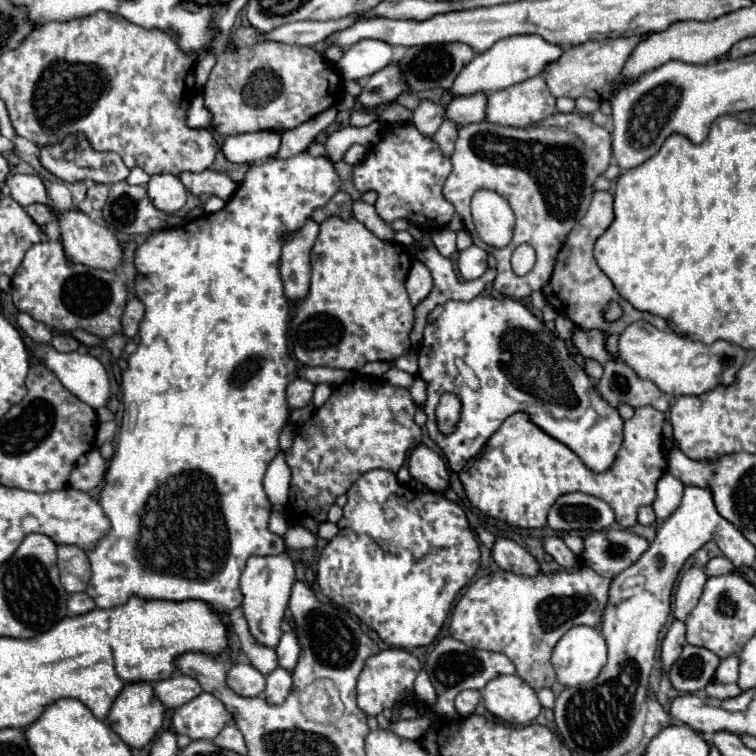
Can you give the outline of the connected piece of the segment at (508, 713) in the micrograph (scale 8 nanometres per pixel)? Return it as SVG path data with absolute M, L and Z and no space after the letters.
M500 675L492 679L482 689L482 701L492 715L514 725L528 725L542 709L534 689L518 675Z

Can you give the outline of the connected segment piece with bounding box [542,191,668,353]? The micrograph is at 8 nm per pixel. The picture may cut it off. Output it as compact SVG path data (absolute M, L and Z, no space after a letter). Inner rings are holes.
M596 191L594 193L594 199L592 199L592 205L588 209L588 213L574 225L572 233L568 233L560 253L558 253L558 259L556 259L556 265L554 265L554 271L552 271L552 277L548 281L548 285L542 287L542 293L546 297L546 301L564 317L572 319L574 325L582 327L582 329L602 329L608 333L608 341L606 341L606 347L610 353L616 353L616 341L618 341L618 335L632 323L636 321L648 321L652 323L654 327L658 329L666 329L668 323L662 319L662 317L656 317L652 313L642 313L638 309L634 309L626 299L622 299L612 281L602 273L602 269L596 265L596 259L592 255L594 251L594 241L608 229L608 225L612 223L614 219L614 213L612 213L612 193L610 191ZM616 301L620 307L622 307L622 317L616 319L616 321L606 321L602 311L608 307L608 303Z

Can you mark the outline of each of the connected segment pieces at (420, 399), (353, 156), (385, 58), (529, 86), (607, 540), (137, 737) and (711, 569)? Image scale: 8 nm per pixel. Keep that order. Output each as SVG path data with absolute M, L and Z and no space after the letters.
M416 377L414 379L414 383L412 383L412 387L410 387L410 395L412 395L412 399L418 403L418 405L422 405L424 401L426 401L426 381L424 379L420 379L420 377Z
M352 145L346 155L344 155L344 161L350 163L350 165L358 165L362 159L364 159L364 153L366 153L366 147L362 145Z
M364 39L342 55L342 59L336 63L336 69L344 79L362 79L380 71L388 63L392 63L392 47L384 41Z
M542 75L488 93L486 119L496 125L528 127L556 113L556 99L550 95Z
M604 529L584 539L580 563L610 579L636 563L646 549L648 541L628 529Z
M128 683L122 693L116 697L110 715L108 715L110 727L120 735L120 739L132 747L132 749L142 749L146 747L154 735L158 733L158 729L162 727L164 721L164 707L162 703L154 697L152 685L150 683Z
M714 557L706 563L704 567L706 575L708 577L714 577L714 575L724 575L724 573L732 573L734 571L734 565L726 559L726 557Z

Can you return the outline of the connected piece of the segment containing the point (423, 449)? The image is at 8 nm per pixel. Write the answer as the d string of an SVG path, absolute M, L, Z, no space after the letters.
M418 445L412 451L412 455L408 457L408 469L416 481L424 483L430 491L438 495L450 489L450 473L442 457L426 445Z

